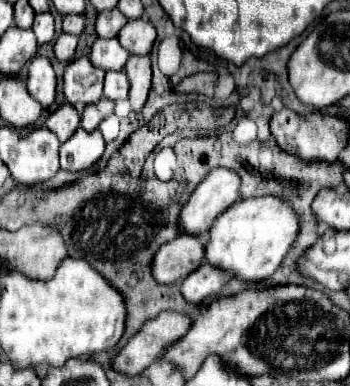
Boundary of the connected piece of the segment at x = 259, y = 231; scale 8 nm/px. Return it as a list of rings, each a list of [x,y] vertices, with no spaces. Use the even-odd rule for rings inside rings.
[[[284,196],[246,198],[230,206],[212,224],[206,242],[206,262],[244,280],[266,280],[282,264],[300,234],[300,216]]]

